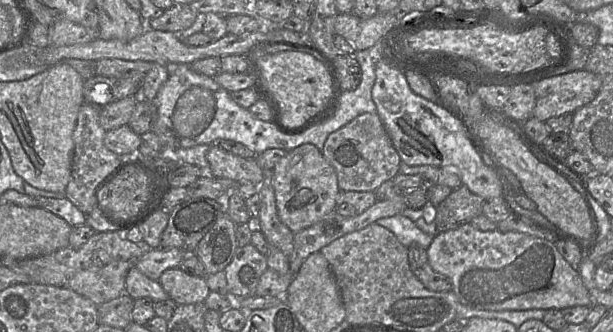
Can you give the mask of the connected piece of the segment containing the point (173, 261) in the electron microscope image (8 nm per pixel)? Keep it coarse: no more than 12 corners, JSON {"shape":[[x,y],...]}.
{"shape":[[177,248],[151,249],[135,264],[158,281],[179,268],[185,254]]}

